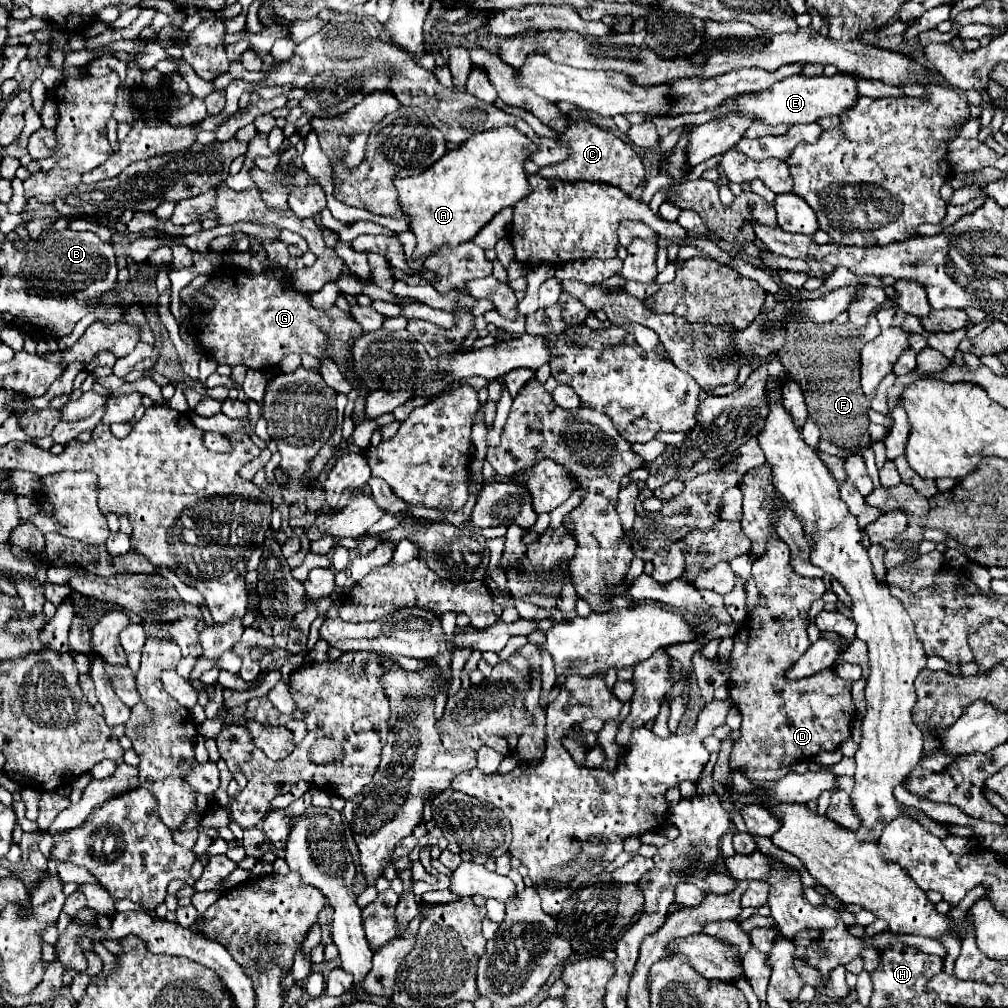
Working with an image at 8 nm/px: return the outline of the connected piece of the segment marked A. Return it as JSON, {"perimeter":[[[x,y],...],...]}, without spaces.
{"perimeter":[[[500,127],[492,131],[484,131],[480,135],[474,135],[468,139],[468,143],[462,143],[458,149],[448,151],[440,163],[434,163],[424,171],[422,175],[412,177],[396,177],[394,185],[398,189],[398,203],[402,213],[408,217],[410,231],[416,235],[416,249],[412,253],[412,259],[426,259],[432,255],[434,249],[444,247],[458,247],[462,243],[472,241],[484,225],[492,221],[496,213],[500,213],[504,207],[514,207],[524,195],[530,191],[530,183],[526,179],[526,171],[522,169],[522,163],[536,151],[538,147],[530,143],[520,131],[512,127]]]}

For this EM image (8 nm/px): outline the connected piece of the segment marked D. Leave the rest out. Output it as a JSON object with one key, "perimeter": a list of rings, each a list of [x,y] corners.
{"perimeter":[[[772,537],[766,543],[764,555],[760,555],[752,565],[752,577],[760,589],[760,593],[766,595],[764,607],[760,607],[762,615],[758,615],[758,607],[750,611],[750,617],[746,623],[740,625],[742,635],[734,637],[734,647],[730,651],[730,699],[738,707],[742,715],[742,727],[740,737],[732,745],[730,753],[730,769],[732,771],[744,771],[744,777],[752,781],[760,779],[780,779],[780,775],[786,775],[790,771],[790,763],[794,761],[806,761],[812,759],[820,749],[830,751],[838,749],[844,741],[850,739],[850,725],[856,719],[854,703],[850,697],[852,681],[846,681],[838,677],[835,671],[824,669],[812,677],[790,681],[786,677],[786,670],[792,667],[802,653],[810,647],[806,627],[808,627],[808,609],[810,605],[822,597],[826,591],[822,577],[804,577],[796,575],[796,571],[790,565],[790,547],[786,541]]]}

